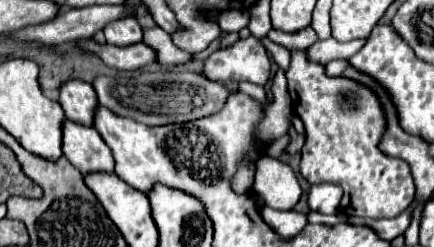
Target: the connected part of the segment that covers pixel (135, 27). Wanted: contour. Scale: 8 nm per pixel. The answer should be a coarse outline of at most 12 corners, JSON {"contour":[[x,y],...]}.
{"contour":[[135,17],[113,21],[103,31],[111,45],[139,43],[143,31]]}

